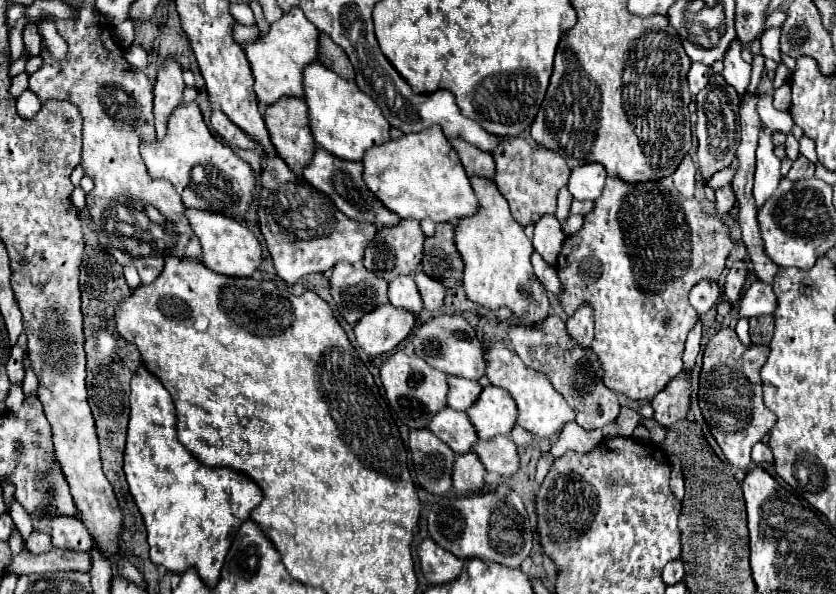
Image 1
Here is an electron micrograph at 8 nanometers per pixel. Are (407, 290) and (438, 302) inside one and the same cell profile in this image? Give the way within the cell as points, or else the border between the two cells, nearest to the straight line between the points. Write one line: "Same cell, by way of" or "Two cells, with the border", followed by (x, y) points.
Two cells, with the border (412, 276), (414, 277), (414, 280), (418, 285), (418, 290), (422, 295), (422, 300), (424, 303), (424, 313)

